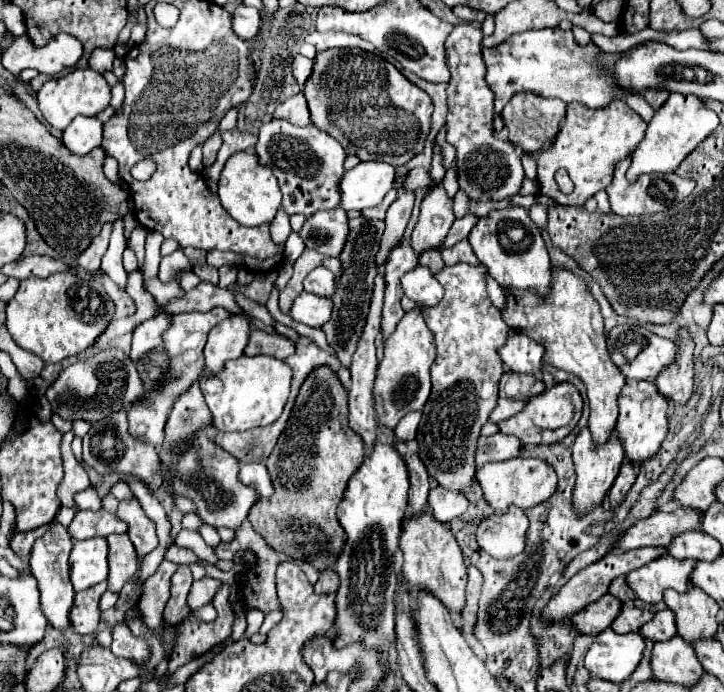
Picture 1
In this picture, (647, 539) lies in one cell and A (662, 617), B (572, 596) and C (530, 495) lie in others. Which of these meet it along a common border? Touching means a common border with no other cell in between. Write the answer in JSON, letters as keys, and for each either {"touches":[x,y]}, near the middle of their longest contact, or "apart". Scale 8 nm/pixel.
{"A":"apart","B":{"touches":[640,547]},"C":"apart"}

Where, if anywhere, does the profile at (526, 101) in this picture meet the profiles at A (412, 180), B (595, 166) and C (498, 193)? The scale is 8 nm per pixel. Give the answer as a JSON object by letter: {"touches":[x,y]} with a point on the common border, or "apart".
{"A":"apart","B":{"touches":[556,132]},"C":{"touches":[514,143]}}

